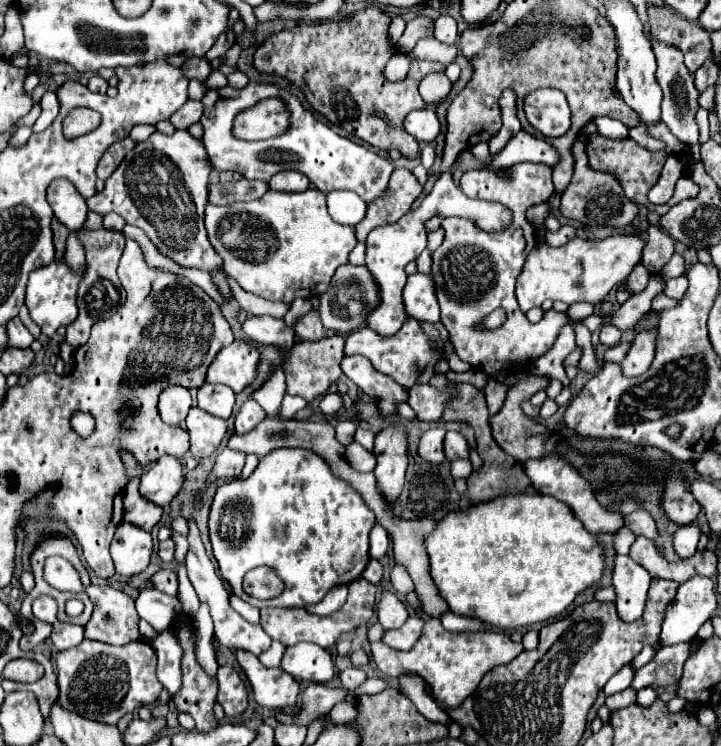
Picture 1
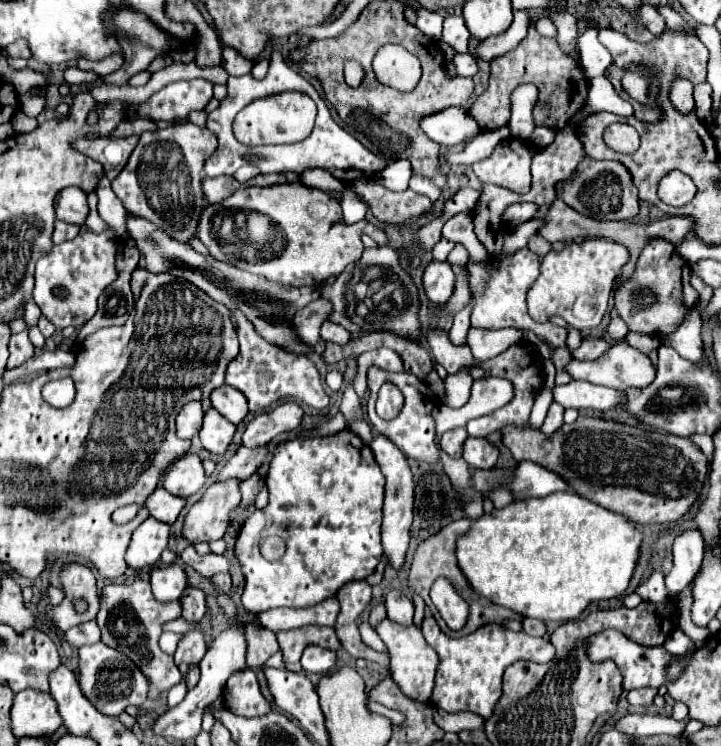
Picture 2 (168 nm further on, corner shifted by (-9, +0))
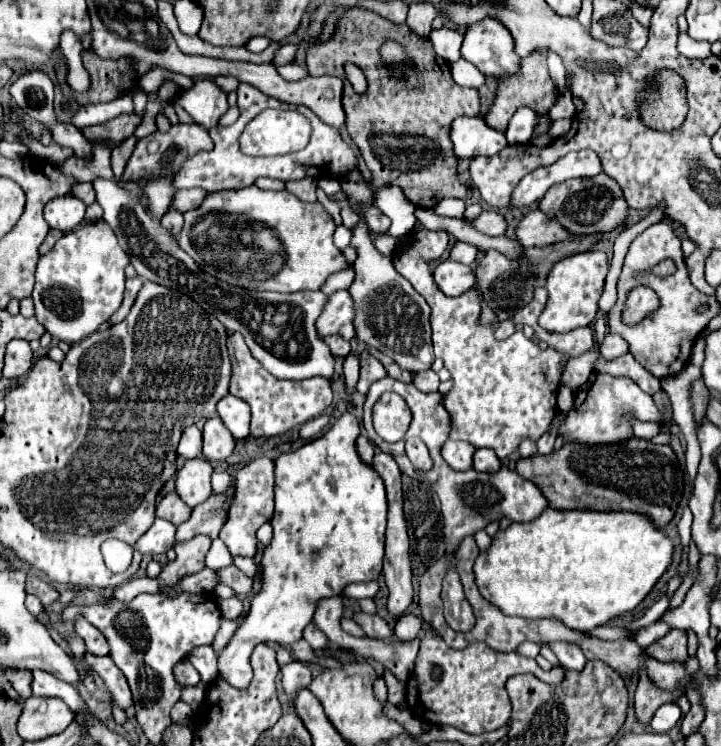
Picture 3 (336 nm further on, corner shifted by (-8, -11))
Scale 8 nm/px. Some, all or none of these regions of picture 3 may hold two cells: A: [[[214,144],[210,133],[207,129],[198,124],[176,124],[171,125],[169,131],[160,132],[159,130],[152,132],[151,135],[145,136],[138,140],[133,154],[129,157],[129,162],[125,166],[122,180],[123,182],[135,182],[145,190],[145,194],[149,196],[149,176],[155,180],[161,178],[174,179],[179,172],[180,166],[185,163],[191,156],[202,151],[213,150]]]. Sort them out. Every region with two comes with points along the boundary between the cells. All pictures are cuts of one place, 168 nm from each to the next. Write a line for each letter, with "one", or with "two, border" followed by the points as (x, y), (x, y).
A: one

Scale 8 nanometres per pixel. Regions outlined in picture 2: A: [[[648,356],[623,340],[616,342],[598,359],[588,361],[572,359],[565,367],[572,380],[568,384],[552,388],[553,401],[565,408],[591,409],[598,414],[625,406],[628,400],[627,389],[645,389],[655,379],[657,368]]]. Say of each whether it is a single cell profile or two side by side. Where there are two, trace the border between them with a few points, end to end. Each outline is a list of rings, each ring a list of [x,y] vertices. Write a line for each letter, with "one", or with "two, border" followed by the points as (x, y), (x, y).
A: two, border (572, 380), (583, 379), (590, 383), (625, 390)

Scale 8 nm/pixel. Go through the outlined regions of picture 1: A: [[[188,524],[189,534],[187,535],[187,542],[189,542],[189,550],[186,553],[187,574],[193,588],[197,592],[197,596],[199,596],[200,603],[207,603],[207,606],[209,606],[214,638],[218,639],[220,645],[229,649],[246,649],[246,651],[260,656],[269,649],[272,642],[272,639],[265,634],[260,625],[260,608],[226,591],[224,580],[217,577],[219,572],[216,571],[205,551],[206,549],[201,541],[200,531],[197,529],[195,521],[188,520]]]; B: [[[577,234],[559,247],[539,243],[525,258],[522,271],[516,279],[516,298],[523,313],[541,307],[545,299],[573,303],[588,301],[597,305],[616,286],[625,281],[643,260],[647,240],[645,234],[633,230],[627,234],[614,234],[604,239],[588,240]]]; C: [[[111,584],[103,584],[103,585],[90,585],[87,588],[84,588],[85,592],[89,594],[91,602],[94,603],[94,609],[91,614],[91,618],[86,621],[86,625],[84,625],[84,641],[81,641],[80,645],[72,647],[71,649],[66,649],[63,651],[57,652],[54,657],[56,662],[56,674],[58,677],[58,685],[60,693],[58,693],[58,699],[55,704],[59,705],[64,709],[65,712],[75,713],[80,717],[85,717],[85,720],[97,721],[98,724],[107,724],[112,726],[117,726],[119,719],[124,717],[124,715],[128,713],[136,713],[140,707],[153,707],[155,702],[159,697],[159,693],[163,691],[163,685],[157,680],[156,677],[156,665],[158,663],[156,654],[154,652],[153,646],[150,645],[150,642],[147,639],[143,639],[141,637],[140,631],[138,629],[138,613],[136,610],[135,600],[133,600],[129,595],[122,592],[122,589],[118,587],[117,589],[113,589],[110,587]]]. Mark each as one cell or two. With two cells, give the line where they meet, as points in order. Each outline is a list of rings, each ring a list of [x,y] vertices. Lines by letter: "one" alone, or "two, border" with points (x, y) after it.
A: two, border (230, 594), (228, 599), (230, 605), (246, 620), (259, 624)
B: one
C: two, border (84, 638), (93, 638), (113, 644), (122, 644), (142, 638)

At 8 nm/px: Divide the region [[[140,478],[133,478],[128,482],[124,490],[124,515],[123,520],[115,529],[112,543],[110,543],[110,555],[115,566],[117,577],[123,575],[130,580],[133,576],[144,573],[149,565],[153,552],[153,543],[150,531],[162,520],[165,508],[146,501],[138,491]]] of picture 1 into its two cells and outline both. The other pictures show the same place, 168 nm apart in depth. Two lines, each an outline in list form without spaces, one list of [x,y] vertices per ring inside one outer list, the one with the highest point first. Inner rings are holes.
[[[133,478],[133,481],[126,485],[123,520],[145,532],[150,532],[162,520],[165,508],[146,501],[138,491],[139,483],[140,478]]]
[[[122,520],[115,529],[110,555],[117,577],[123,575],[130,580],[133,576],[144,573],[153,552],[150,532],[135,527]]]

